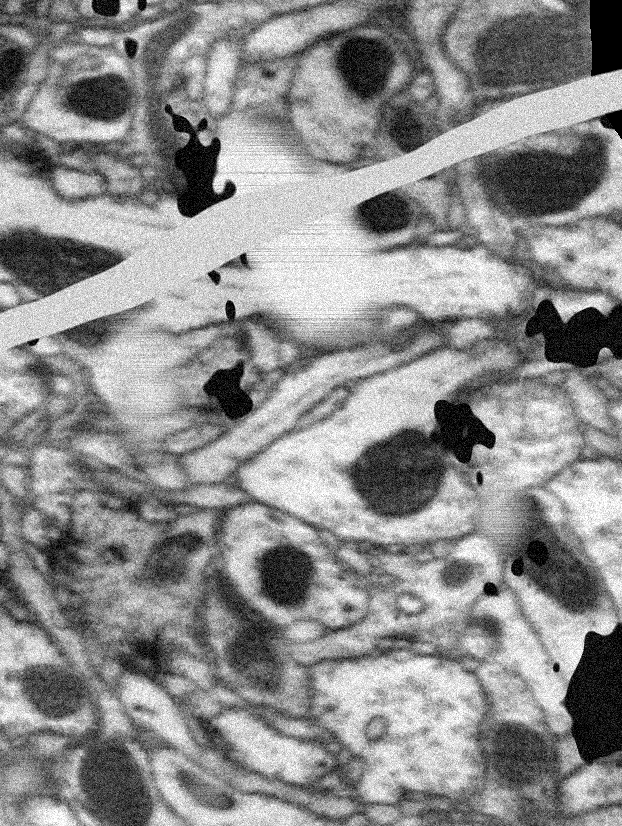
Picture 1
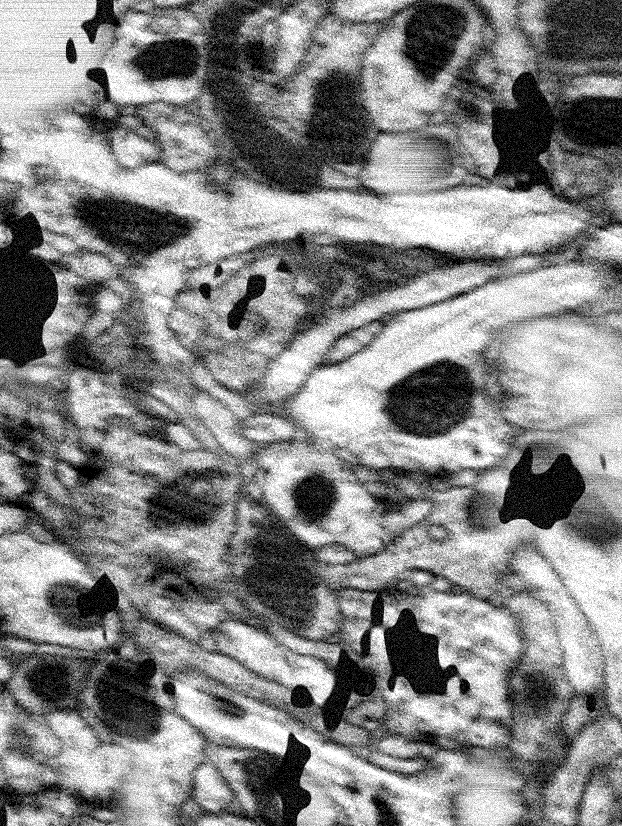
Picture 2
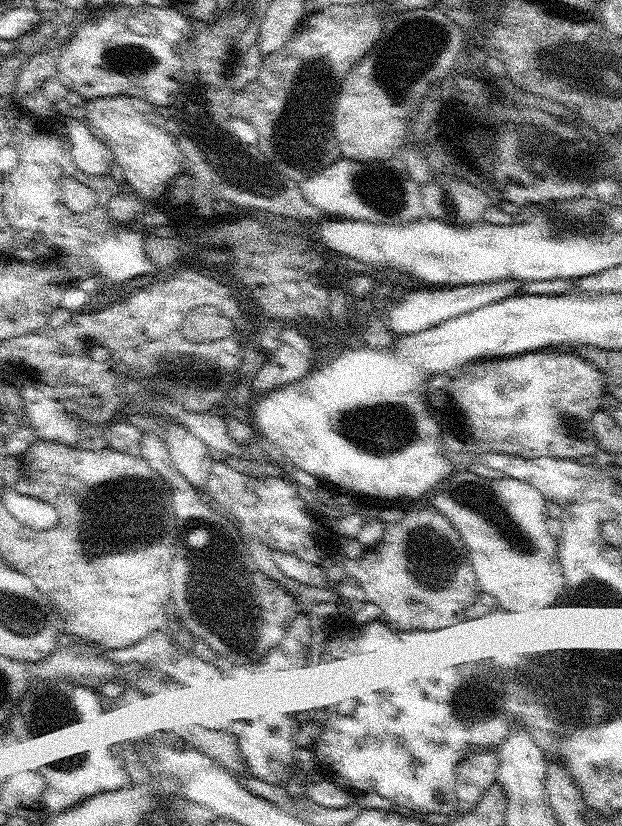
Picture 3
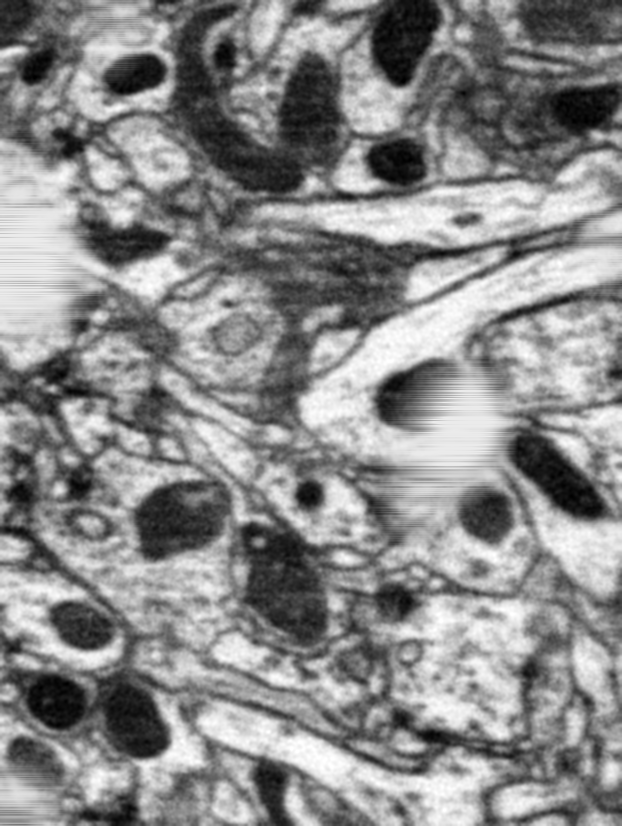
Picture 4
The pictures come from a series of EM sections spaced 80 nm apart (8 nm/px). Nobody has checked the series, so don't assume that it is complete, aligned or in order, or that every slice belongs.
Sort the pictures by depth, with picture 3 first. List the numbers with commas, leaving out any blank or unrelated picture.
3, 4, 2, 1

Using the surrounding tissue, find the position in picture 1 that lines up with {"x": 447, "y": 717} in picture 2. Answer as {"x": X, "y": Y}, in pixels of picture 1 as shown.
{"x": 425, "y": 773}

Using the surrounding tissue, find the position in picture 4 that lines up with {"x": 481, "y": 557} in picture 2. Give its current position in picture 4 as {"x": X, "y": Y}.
{"x": 481, "y": 553}

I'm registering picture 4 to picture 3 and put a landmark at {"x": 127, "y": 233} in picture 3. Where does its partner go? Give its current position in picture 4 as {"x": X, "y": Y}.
{"x": 149, "y": 245}

